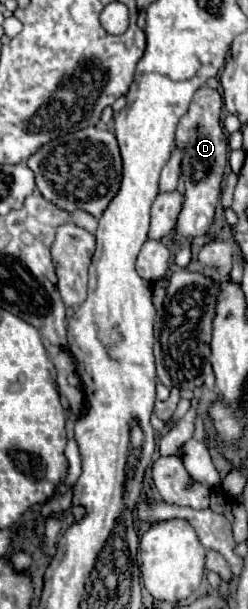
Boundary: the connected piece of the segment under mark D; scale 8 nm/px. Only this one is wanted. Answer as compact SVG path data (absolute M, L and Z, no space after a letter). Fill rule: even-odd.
M203 86L195 92L187 114L177 124L175 146L183 150L181 174L187 188L183 210L177 222L177 238L175 238L177 242L185 242L185 238L195 238L209 232L215 218L215 206L219 202L217 194L221 192L221 182L227 168L227 148L229 148L225 130L221 126L221 108L223 108L221 94L209 86Z

